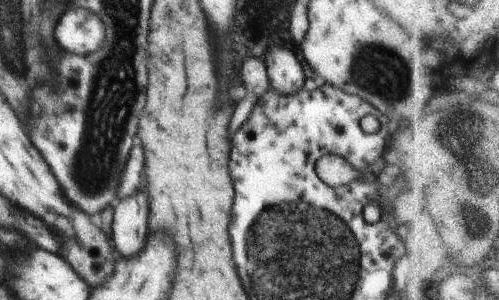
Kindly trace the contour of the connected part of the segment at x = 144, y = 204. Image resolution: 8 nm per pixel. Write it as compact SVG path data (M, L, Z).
M144 192L120 202L113 210L110 236L115 249L124 258L138 256L146 248L146 220L148 220L148 198Z

